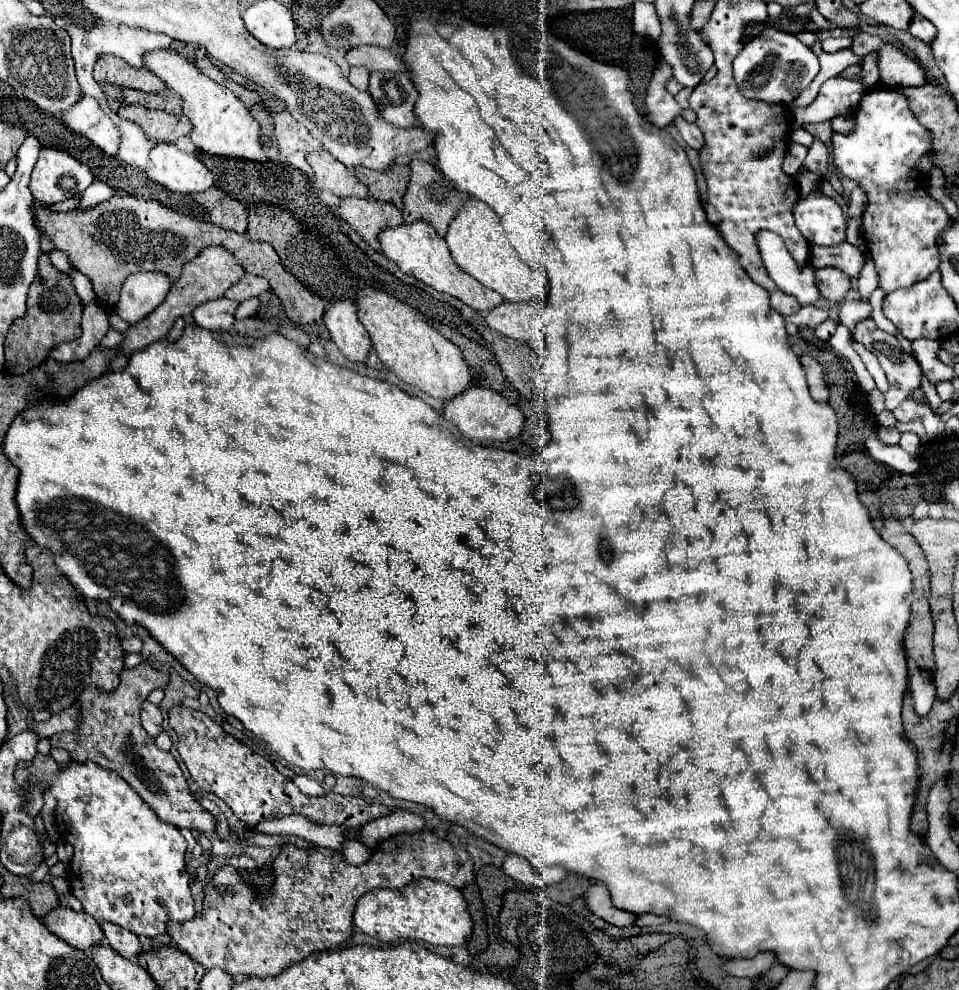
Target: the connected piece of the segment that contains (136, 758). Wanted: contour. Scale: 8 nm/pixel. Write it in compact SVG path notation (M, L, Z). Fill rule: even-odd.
M140 663L134 669L122 669L118 689L102 691L98 687L88 687L78 697L82 701L84 713L80 729L76 733L58 733L50 737L50 741L52 747L64 747L70 751L72 761L84 763L86 759L92 759L94 763L118 773L138 791L138 795L162 821L172 823L178 829L212 833L218 827L216 817L200 807L200 803L190 793L176 759L170 753L158 749L154 737L150 737L140 723L142 703L154 689L164 689L166 683L168 675L152 669L148 663Z

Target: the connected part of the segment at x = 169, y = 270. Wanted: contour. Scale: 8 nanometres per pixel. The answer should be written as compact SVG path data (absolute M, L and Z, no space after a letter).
M116 195L98 207L74 209L68 213L56 213L46 205L32 205L32 213L38 221L38 229L52 239L54 247L68 255L74 269L86 275L94 287L96 303L112 311L118 303L118 293L124 279L138 271L162 271L170 279L178 279L184 263L194 259L208 245L222 245L244 265L246 271L262 275L270 281L272 291L284 303L286 317L294 323L320 321L324 313L324 299L308 291L294 275L286 273L270 243L250 241L246 233L234 233L214 223L176 213L158 201L146 201L132 195Z

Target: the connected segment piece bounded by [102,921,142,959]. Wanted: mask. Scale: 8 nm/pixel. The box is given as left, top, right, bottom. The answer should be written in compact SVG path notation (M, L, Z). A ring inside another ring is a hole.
M108 921L102 923L102 931L104 931L108 945L112 945L112 949L116 949L122 957L132 959L132 957L140 955L142 945L140 945L140 939L136 933L130 933L128 929L122 929L120 925L114 925Z

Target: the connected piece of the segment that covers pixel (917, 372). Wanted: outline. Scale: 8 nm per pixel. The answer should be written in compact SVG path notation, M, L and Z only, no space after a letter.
M864 319L864 321L860 321L860 323L856 325L854 339L856 339L858 343L862 343L866 349L870 349L870 351L876 353L876 357L878 357L878 361L880 361L886 377L888 377L890 389L888 389L888 393L886 393L886 409L898 407L902 401L910 399L910 393L914 393L914 389L922 387L922 369L920 369L920 365L916 363L916 357L912 357L910 353L906 353L904 349L900 349L900 347L898 347L898 345L900 345L898 339L896 339L894 335L888 335L888 333L884 333L882 329L878 329L872 319Z

